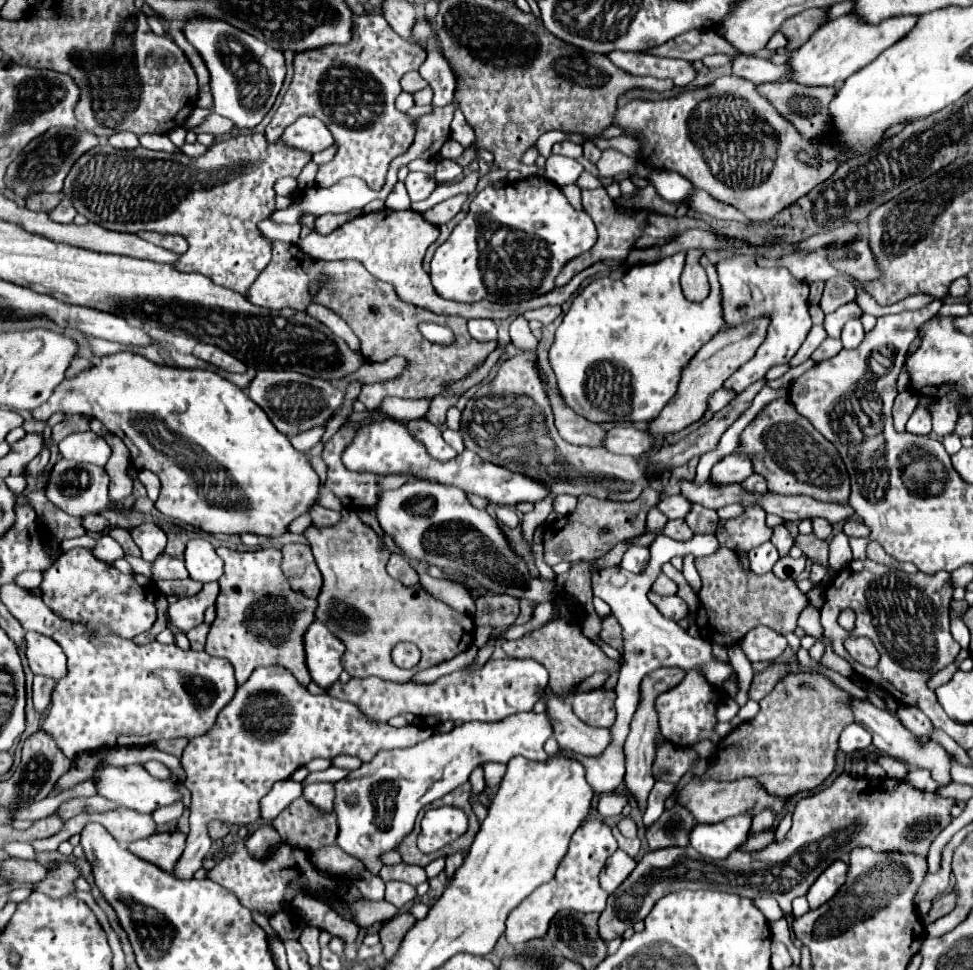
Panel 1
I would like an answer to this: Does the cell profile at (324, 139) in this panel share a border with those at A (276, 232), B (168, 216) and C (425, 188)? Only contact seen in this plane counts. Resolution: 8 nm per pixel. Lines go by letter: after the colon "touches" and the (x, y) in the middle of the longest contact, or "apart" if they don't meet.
A: apart
B: touches (294, 149)
C: apart

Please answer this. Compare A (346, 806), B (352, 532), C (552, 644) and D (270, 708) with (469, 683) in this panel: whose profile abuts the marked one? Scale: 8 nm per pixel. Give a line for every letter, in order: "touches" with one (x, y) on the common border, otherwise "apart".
A: touches (493, 722)
B: touches (382, 678)
C: touches (537, 662)
D: touches (357, 708)

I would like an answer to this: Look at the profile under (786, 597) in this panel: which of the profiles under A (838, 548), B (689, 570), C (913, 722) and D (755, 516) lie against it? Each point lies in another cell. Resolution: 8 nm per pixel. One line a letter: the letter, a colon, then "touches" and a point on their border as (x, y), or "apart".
A: apart
B: touches (698, 575)
C: apart
D: touches (727, 547)

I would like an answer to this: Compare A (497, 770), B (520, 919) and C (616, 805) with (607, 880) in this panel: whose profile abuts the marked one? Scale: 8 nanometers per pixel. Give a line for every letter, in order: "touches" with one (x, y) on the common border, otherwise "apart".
A: apart
B: touches (601, 871)
C: apart

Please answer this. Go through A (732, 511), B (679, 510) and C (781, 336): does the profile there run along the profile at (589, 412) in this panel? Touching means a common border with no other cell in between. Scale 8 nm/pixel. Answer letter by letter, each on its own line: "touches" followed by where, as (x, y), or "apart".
A: apart
B: apart
C: touches (720, 295)

